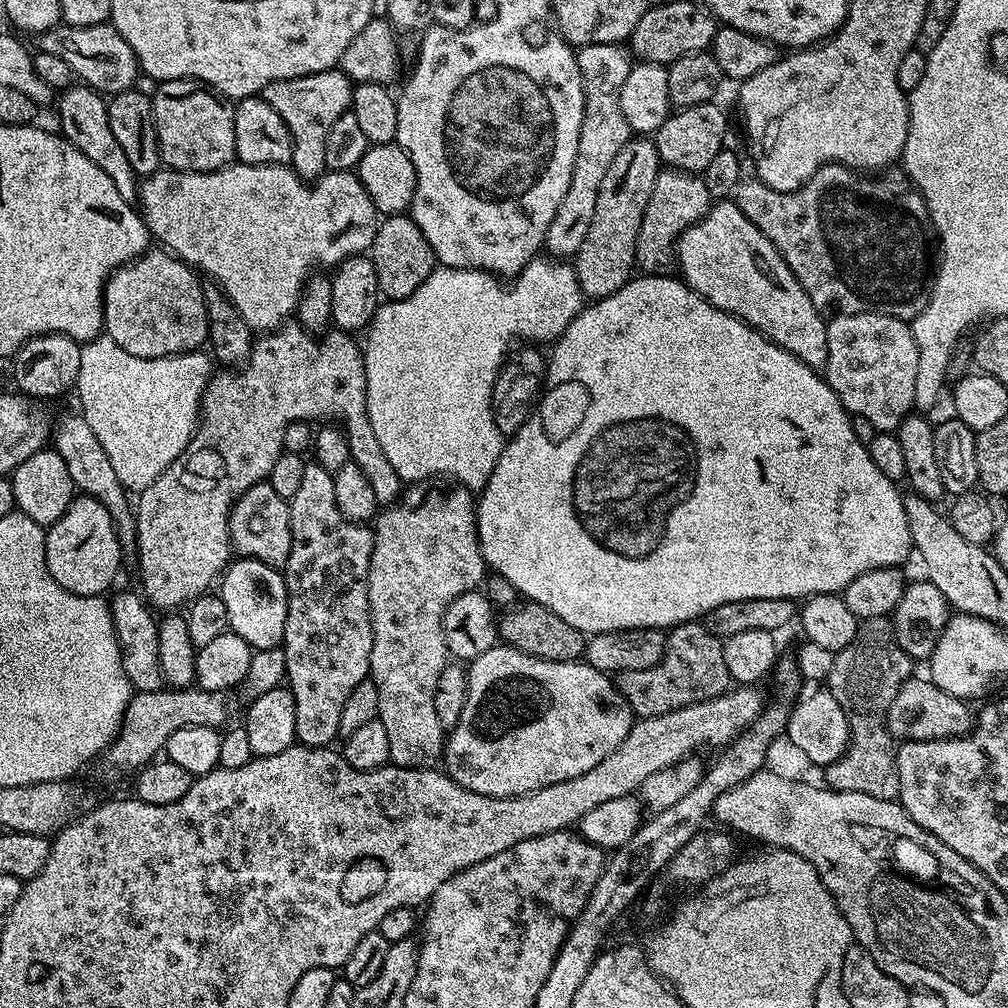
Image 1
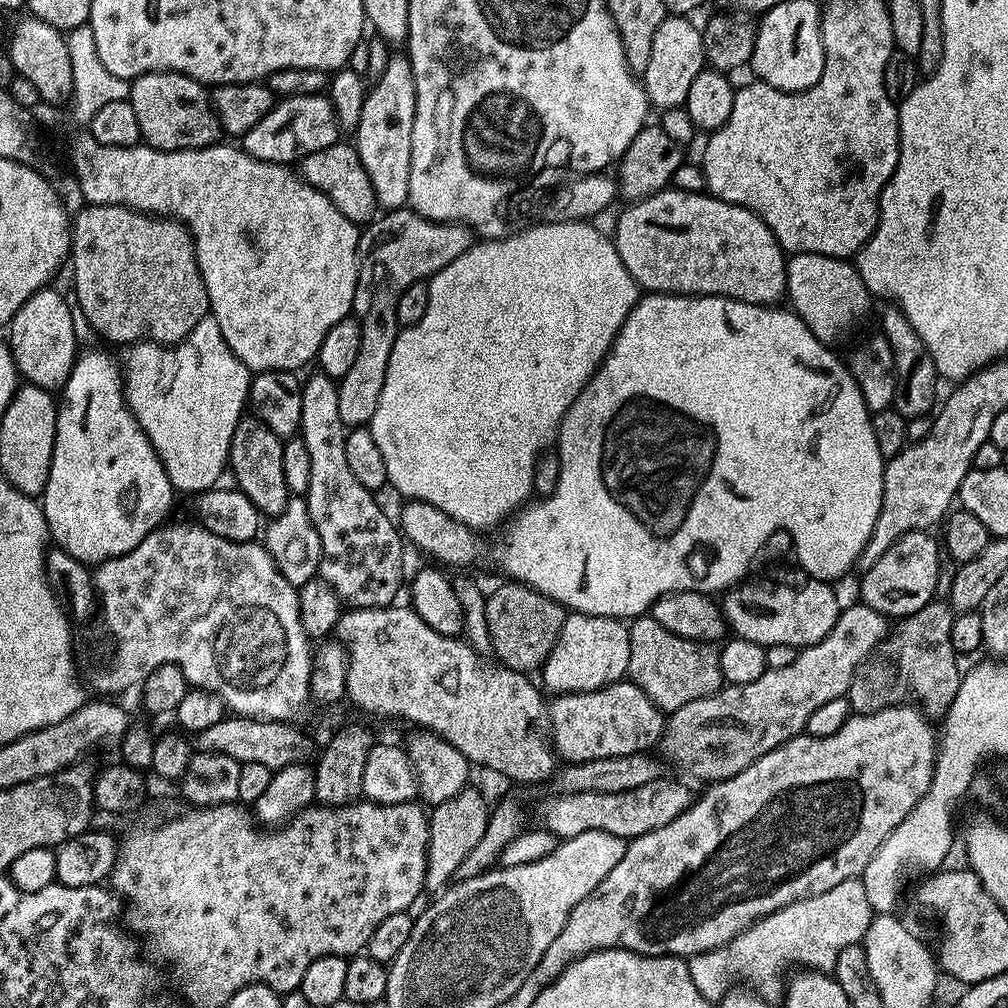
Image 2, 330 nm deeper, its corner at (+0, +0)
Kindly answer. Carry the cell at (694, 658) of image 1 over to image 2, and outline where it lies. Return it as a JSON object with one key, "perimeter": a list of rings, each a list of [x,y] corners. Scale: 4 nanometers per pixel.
{"perimeter":[[[651,614],[635,617],[631,621],[628,637],[630,638],[630,662],[628,663],[627,679],[637,684],[646,694],[646,698],[650,698],[650,702],[654,702],[654,706],[658,706],[665,714],[686,706],[686,702],[694,702],[698,698],[706,698],[720,691],[725,683],[720,669],[719,651],[711,643],[670,634],[666,626],[658,626],[658,622]]]}

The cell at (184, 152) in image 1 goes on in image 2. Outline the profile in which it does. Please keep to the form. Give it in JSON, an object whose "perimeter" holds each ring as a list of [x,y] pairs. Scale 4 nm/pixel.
{"perimeter":[[[147,72],[131,81],[128,99],[134,106],[143,143],[163,152],[183,148],[205,148],[221,139],[220,119],[212,108],[205,85],[177,72]]]}

